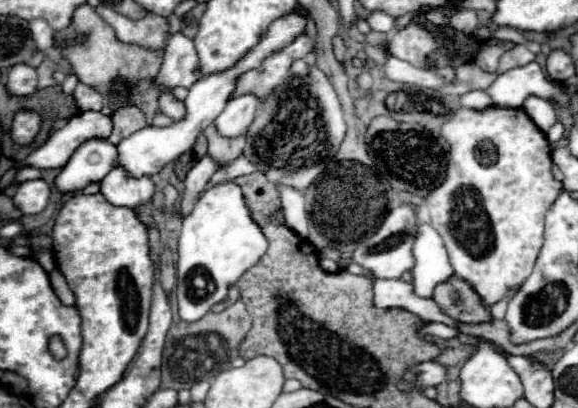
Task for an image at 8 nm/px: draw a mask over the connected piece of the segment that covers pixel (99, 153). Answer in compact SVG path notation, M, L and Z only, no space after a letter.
M88 139L68 159L56 175L56 189L60 193L74 193L86 185L100 181L118 161L118 149L108 139Z

